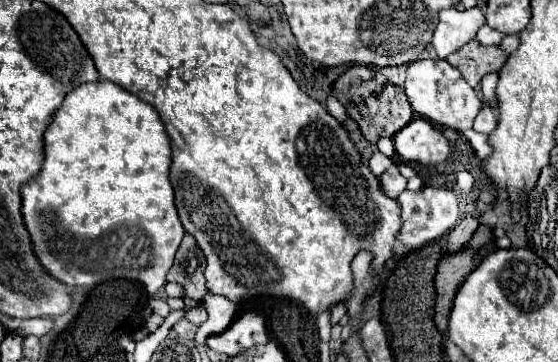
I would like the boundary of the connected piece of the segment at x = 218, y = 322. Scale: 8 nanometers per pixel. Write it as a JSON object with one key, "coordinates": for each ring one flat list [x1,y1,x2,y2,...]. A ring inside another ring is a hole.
{"coordinates":[[205,295,203,297,203,303,205,307,215,307,215,311,209,309,209,317,203,325,199,325,197,333,195,333,195,343,197,345,205,345,205,339,211,335,211,333,217,333,217,331,225,331,225,327,229,327,229,323,233,321,235,317,235,305,229,303,229,299,225,299,223,295]]}

